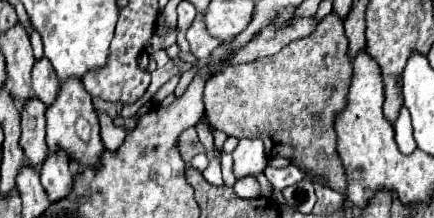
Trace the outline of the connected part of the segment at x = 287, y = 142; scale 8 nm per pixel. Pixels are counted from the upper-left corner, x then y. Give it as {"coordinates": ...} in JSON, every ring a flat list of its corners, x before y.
{"coordinates":[[326,16,310,36,294,40,274,56,260,58,248,64,226,66,220,74,212,76,206,82,204,104,210,124,236,138,260,136,268,156,284,156,290,162,296,162,298,166,320,174,324,182,336,192,344,194,346,200,346,170,342,168,342,160,336,152,334,132,334,118,338,116,338,112,342,112,342,104,346,104,346,84,350,84,352,72,352,62,346,50,348,40,344,36,342,20,338,20,338,16]]}

